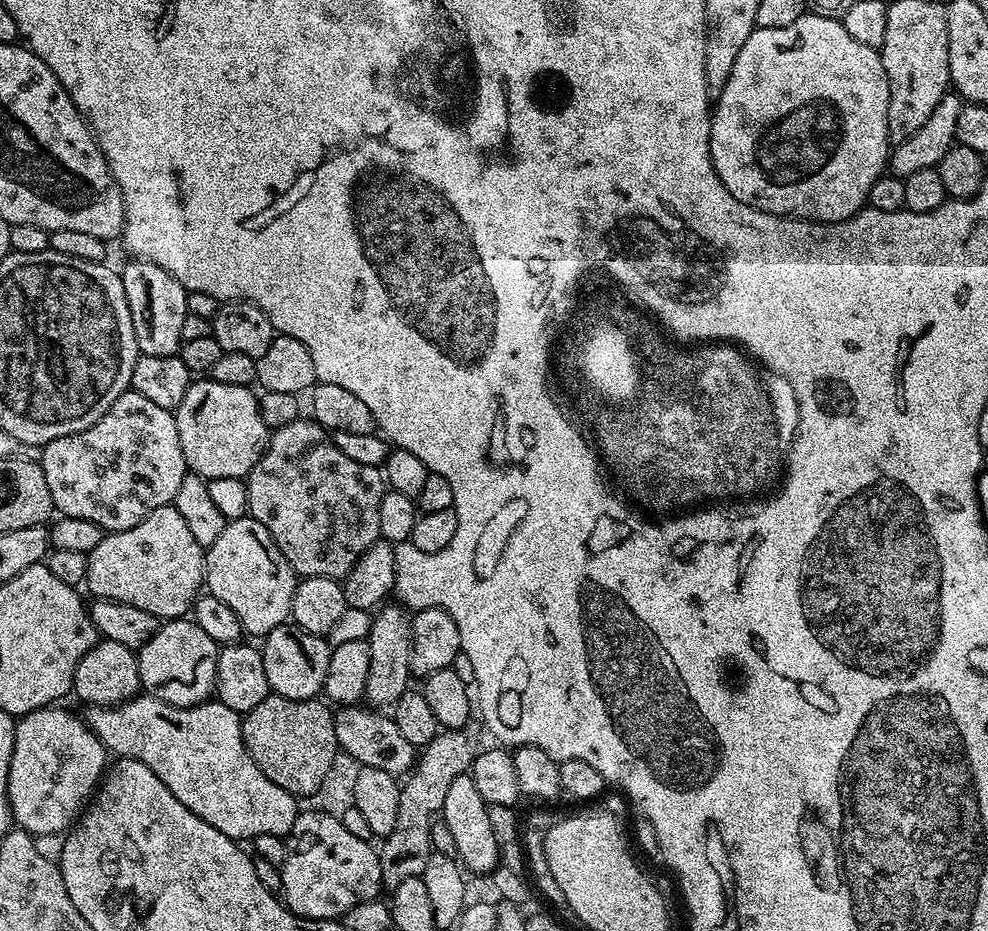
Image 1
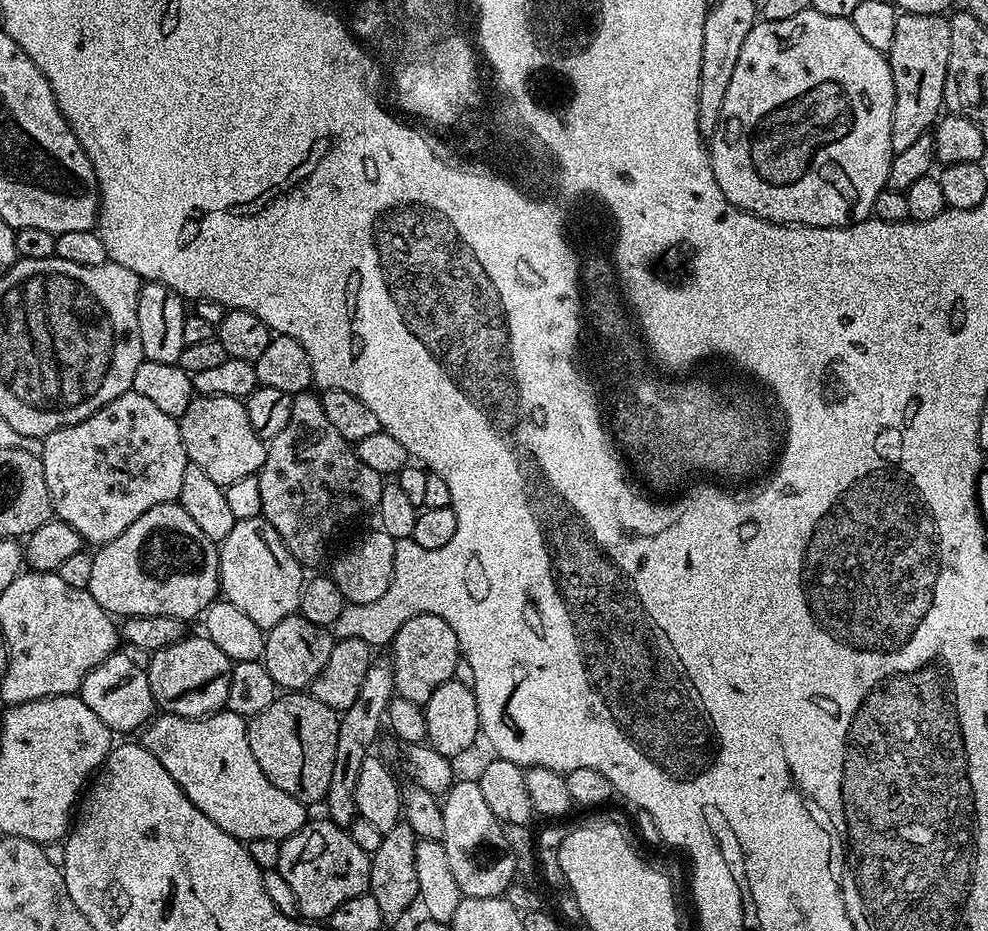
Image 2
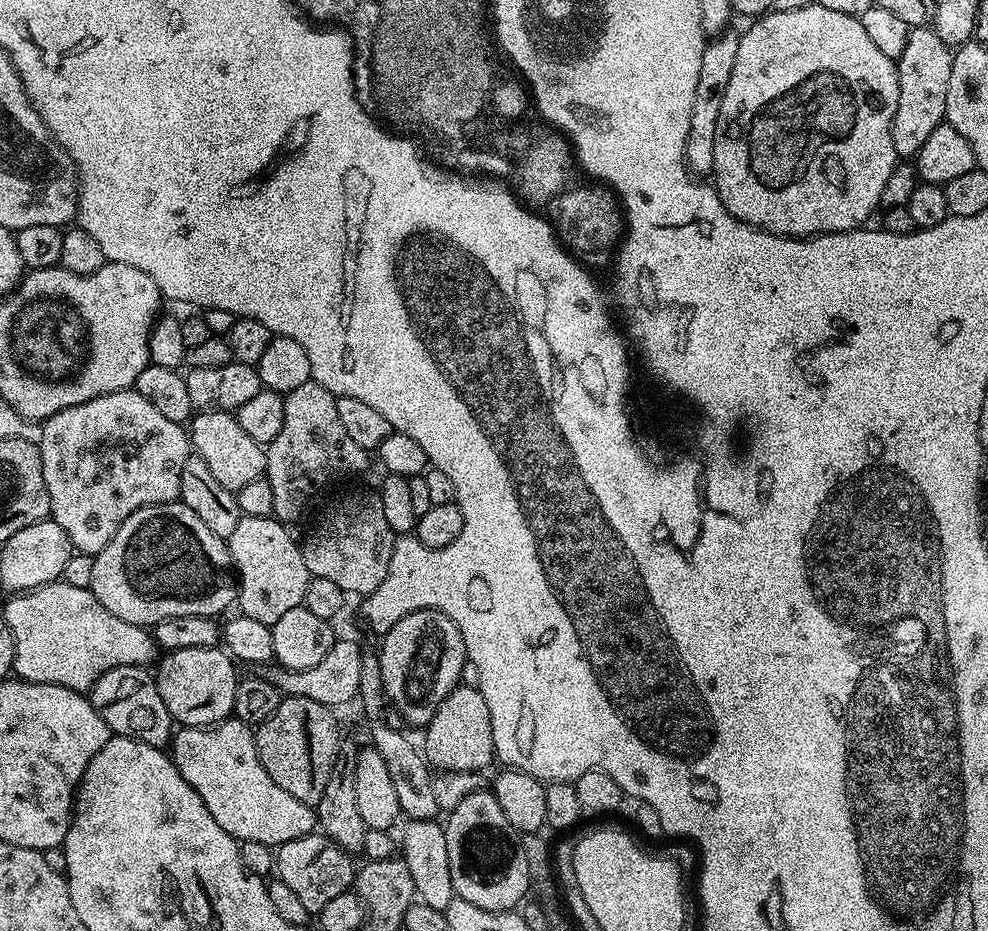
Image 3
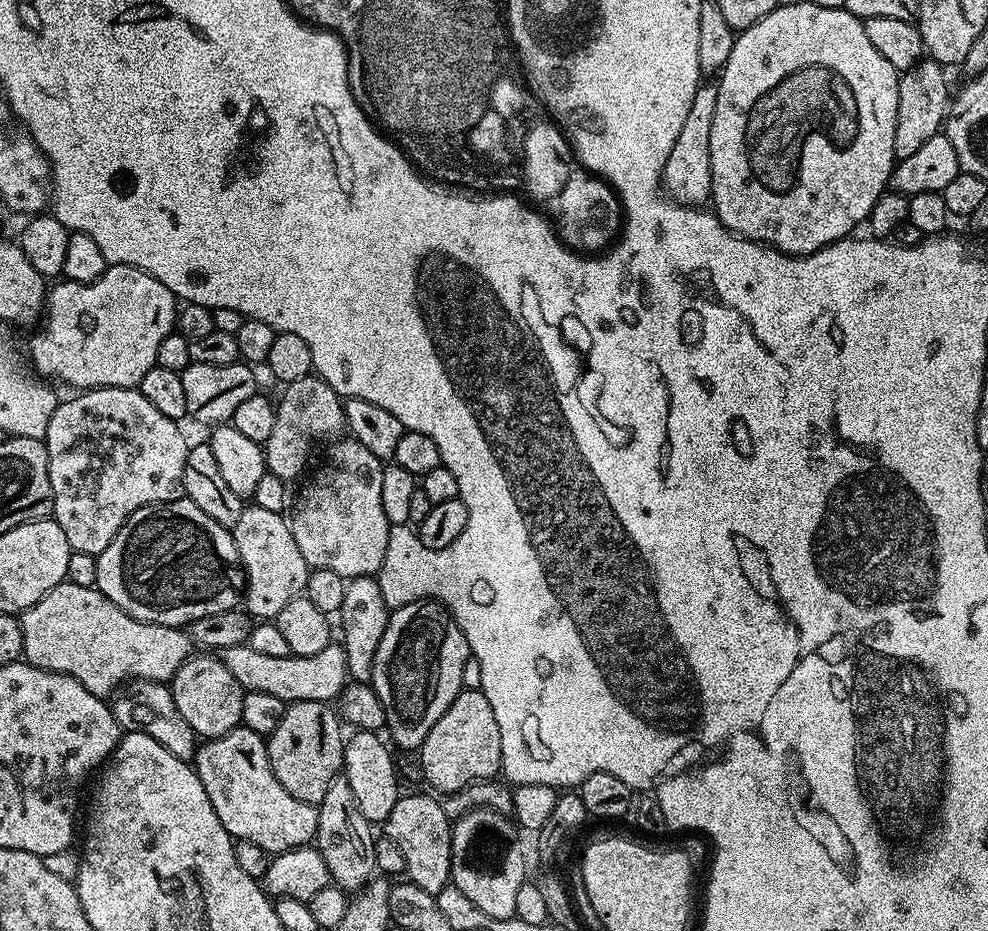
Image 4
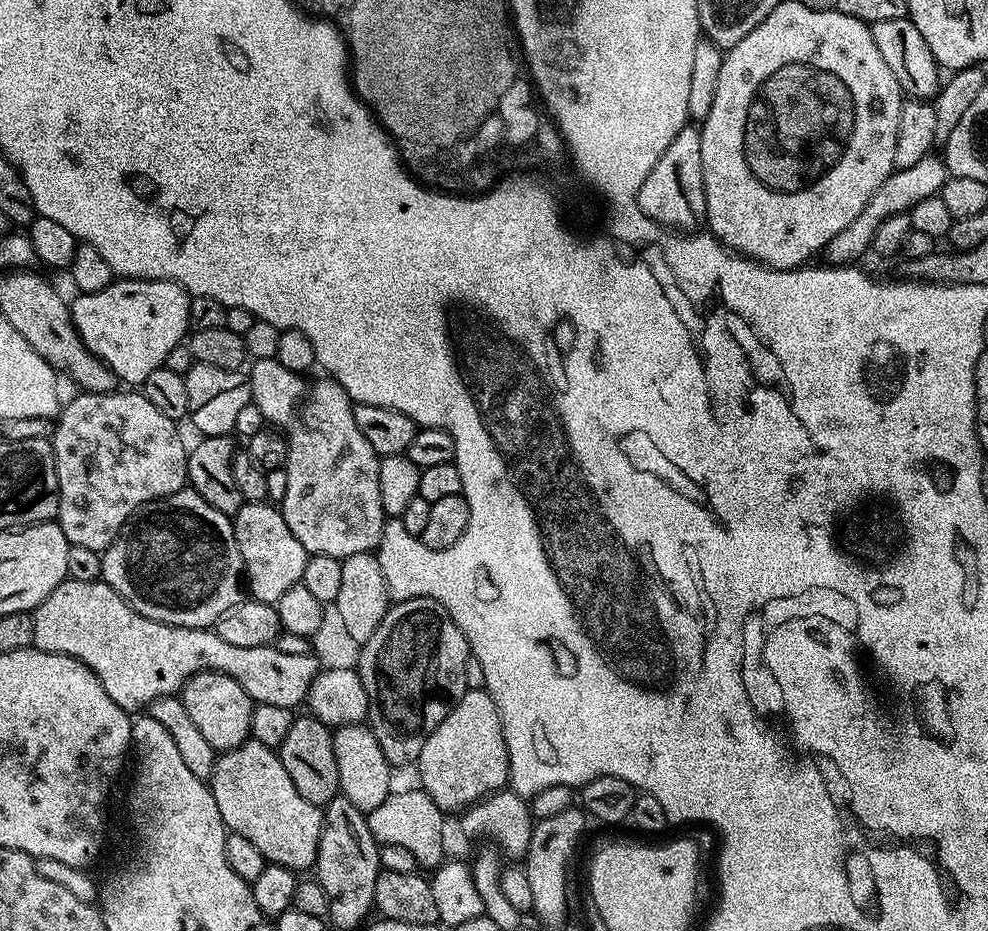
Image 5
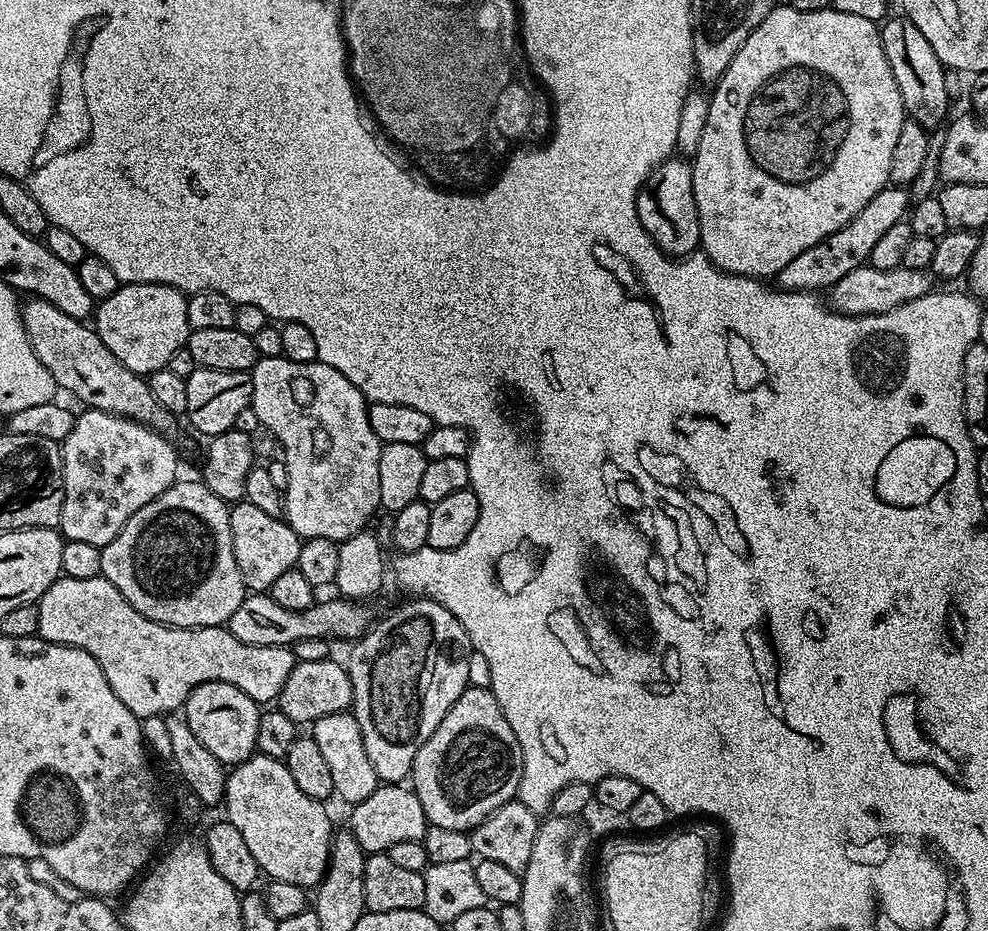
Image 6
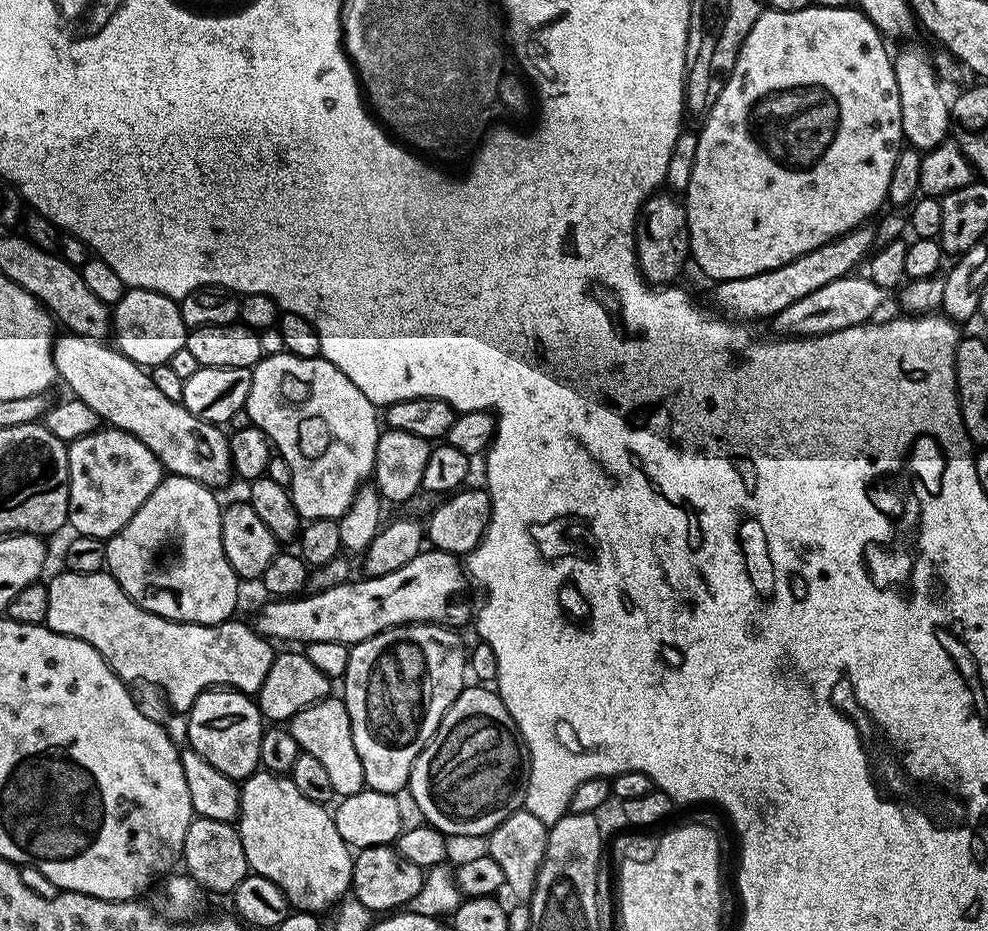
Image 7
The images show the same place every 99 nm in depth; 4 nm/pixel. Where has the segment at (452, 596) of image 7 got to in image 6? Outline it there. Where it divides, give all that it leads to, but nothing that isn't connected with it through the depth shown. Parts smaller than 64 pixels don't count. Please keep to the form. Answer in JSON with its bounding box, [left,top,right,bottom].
[226,594,370,648]

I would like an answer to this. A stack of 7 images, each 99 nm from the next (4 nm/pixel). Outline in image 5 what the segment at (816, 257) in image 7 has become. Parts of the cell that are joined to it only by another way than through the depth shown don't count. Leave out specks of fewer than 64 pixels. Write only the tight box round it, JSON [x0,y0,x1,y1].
[826,154,948,265]

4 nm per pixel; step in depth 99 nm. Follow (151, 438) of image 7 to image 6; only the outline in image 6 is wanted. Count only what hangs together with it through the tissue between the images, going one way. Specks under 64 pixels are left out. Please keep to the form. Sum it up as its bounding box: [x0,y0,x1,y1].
[20,298,173,433]

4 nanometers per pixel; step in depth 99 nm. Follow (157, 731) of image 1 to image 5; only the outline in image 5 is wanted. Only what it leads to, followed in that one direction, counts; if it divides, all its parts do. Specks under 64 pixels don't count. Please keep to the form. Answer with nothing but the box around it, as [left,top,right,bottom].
[210,738,323,870]

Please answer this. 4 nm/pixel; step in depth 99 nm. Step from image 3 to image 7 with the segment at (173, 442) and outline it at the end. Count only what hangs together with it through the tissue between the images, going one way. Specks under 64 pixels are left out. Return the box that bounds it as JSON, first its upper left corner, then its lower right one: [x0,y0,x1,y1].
[68,426,166,542]

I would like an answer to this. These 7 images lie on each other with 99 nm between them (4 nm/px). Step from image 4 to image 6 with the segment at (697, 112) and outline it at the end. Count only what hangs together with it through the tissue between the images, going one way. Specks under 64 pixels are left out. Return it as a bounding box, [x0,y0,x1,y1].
[636,159,700,258]

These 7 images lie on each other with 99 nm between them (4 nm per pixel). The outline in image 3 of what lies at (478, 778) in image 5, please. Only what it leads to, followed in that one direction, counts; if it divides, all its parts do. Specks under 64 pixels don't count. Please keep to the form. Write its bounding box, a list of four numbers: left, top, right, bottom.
[423,684,496,772]

